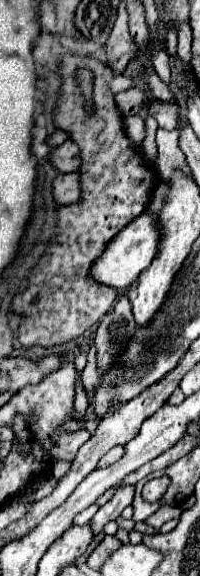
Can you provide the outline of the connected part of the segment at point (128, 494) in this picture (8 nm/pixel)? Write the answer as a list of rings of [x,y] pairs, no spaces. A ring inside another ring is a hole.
[[[123,486],[121,490],[117,490],[115,496],[107,504],[103,504],[99,508],[99,512],[93,516],[93,520],[91,520],[93,532],[99,534],[107,522],[117,520],[117,516],[133,502],[133,496],[135,496],[135,486]]]

